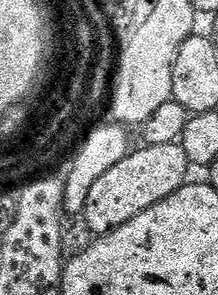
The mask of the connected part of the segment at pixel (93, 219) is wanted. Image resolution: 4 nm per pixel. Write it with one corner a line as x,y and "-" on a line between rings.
177,142
166,146
144,144
140,149
129,151
116,166
110,167
106,174
99,178
87,195
82,219
86,227
96,236
105,236
110,230
138,218
142,210
150,210
158,202
170,198
179,188
189,183
190,165
186,150

